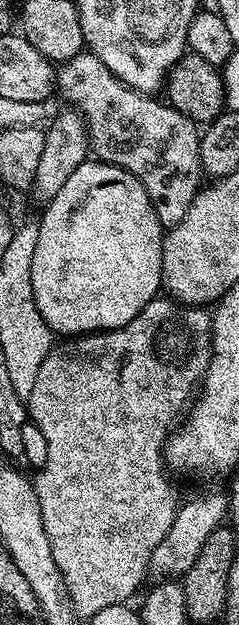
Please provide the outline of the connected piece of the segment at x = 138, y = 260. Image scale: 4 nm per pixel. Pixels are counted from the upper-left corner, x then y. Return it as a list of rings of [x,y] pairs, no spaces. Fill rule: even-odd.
[[[86,161],[82,165],[78,165],[74,169],[74,173],[70,173],[70,177],[66,177],[66,185],[62,185],[62,189],[58,189],[56,196],[47,200],[45,207],[48,208],[45,209],[44,216],[40,215],[38,219],[40,228],[38,229],[37,249],[34,251],[33,265],[31,266],[31,280],[38,312],[53,333],[60,337],[75,337],[98,331],[113,331],[134,321],[134,317],[138,317],[138,313],[142,313],[142,309],[146,309],[148,302],[161,294],[160,278],[162,277],[162,245],[164,244],[165,228],[161,227],[158,221],[158,213],[154,213],[154,205],[150,201],[146,189],[142,189],[142,185],[133,175],[109,163]]]

